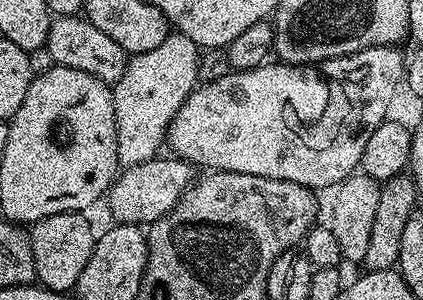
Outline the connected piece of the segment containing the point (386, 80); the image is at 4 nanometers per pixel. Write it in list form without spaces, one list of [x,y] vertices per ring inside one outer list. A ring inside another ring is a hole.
[[[396,46],[368,47],[338,59],[327,59],[320,66],[270,61],[255,69],[247,69],[246,71],[230,70],[229,75],[221,75],[218,79],[211,80],[210,83],[202,82],[193,88],[191,94],[183,101],[179,113],[175,113],[175,117],[171,121],[167,136],[167,147],[173,150],[170,152],[176,158],[184,159],[186,163],[196,165],[198,168],[200,168],[199,166],[205,167],[201,169],[234,171],[235,173],[247,173],[255,177],[282,179],[283,181],[298,183],[310,189],[318,189],[317,187],[336,188],[338,183],[349,178],[360,168],[363,149],[367,149],[367,141],[371,137],[371,133],[375,133],[375,129],[379,129],[379,125],[385,122],[390,114],[389,106],[392,105],[393,98],[397,95],[397,82],[400,84],[404,80],[407,70],[406,56],[401,56],[397,50]]]

